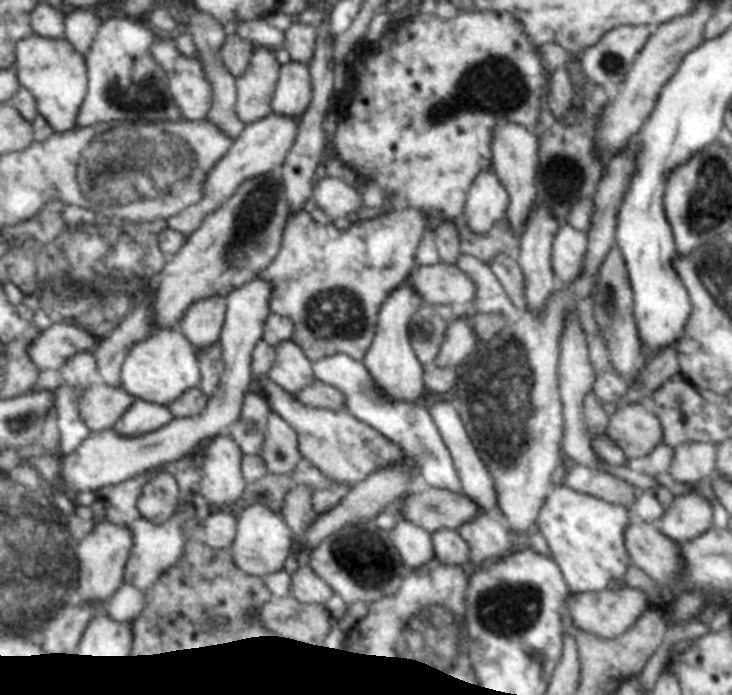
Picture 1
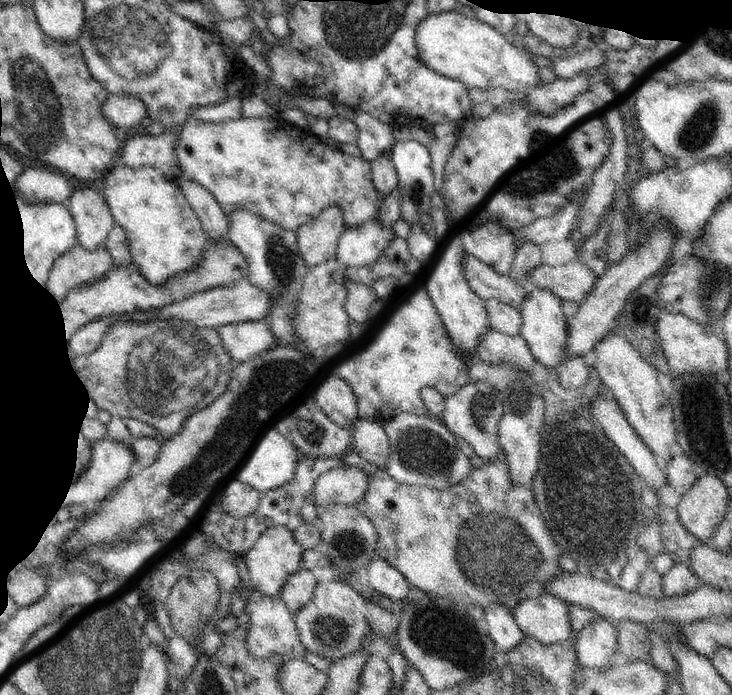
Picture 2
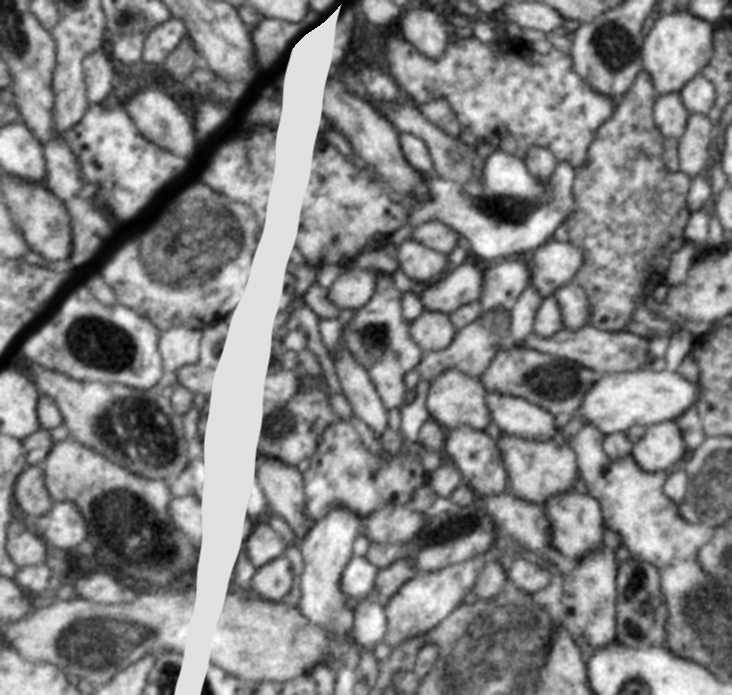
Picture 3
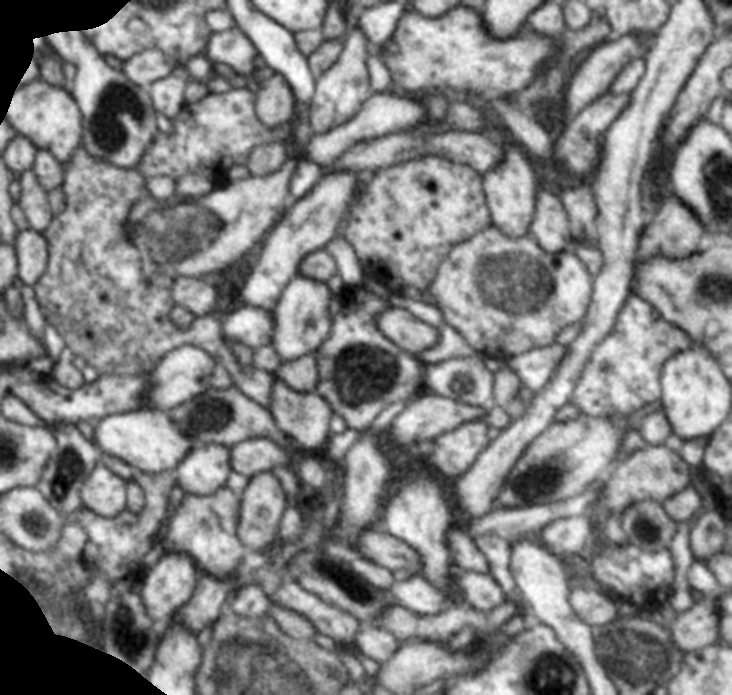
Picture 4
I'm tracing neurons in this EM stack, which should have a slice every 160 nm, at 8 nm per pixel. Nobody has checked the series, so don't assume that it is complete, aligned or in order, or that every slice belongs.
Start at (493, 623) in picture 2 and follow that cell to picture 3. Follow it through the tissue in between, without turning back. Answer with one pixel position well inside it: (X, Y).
(357, 579)

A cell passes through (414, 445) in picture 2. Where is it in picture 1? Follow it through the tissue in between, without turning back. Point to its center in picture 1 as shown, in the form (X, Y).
(413, 427)

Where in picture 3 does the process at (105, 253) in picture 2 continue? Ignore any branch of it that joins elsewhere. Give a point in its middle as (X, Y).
(693, 151)

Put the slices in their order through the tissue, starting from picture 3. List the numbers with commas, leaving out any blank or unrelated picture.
3, 4, 1, 2

